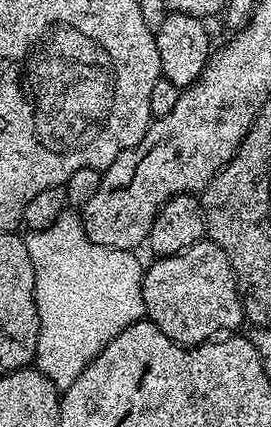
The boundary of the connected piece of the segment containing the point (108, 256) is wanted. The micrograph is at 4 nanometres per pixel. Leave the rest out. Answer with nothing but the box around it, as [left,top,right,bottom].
[24,210,145,390]

